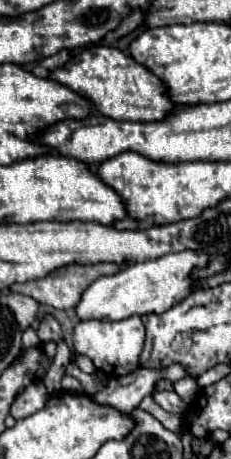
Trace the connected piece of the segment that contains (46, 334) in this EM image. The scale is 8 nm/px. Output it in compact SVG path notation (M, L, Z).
M44 314L44 316L40 318L36 334L38 334L38 338L40 338L42 342L46 342L46 340L54 340L54 342L58 342L58 340L62 338L60 324L58 324L58 320L56 320L52 314Z

